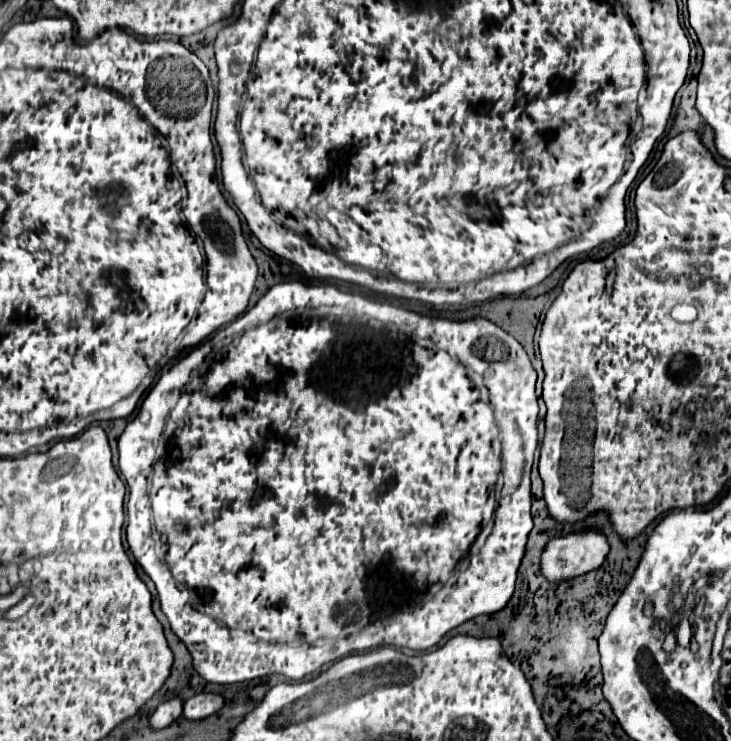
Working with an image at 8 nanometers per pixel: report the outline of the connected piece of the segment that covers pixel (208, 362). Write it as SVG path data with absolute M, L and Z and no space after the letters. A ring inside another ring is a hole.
M300 281L278 283L256 302L254 308L246 310L236 322L230 322L216 334L240 336L214 358L208 358L208 354L218 342L218 336L200 344L192 354L176 362L148 392L136 418L128 422L118 440L120 472L130 488L126 540L136 562L156 584L162 612L174 634L186 644L194 670L206 682L234 684L270 674L302 680L318 674L342 656L378 646L422 652L436 646L446 632L462 622L480 614L494 614L506 606L514 592L516 570L533 528L530 475L539 445L536 370L516 338L480 316L470 320L422 316L391 304L361 286L342 281L319 285ZM452 354L462 354L466 366ZM498 481L502 481L503 488L496 508L494 488ZM481 533L483 546L478 550L476 539ZM472 551L478 551L478 554L470 556L468 568L460 570L456 582L450 584L448 580L452 578L456 564ZM348 636L352 636L352 642L342 642L342 638Z

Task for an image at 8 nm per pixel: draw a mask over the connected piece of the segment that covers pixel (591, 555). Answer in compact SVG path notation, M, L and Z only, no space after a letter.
M584 528L582 532L570 532L566 536L554 538L546 544L540 564L542 564L542 574L550 580L550 582L562 582L566 578L574 578L574 576L582 576L590 570L596 570L602 566L602 562L606 560L610 552L610 544L608 538L598 532L596 528Z

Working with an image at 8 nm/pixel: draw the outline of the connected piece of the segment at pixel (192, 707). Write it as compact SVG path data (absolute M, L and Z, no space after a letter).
M196 694L184 702L184 718L200 720L224 706L224 698L220 694Z

